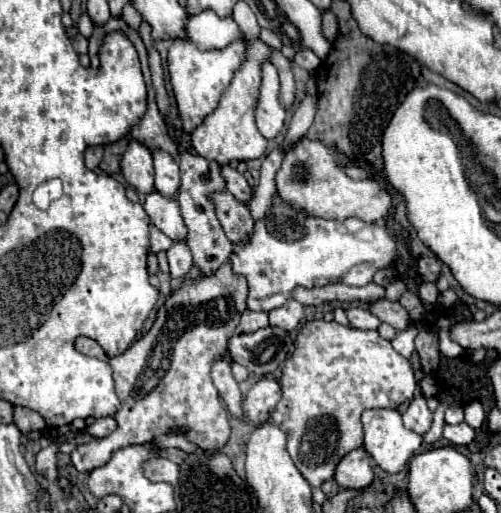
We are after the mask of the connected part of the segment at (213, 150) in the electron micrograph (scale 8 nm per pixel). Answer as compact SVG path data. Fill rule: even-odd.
M246 40L246 60L234 72L230 86L224 90L218 108L204 118L204 122L192 132L192 146L198 154L218 160L220 166L228 164L228 160L254 160L260 158L266 148L268 140L258 132L254 110L258 104L258 92L262 82L262 64L270 60L272 48L262 40Z

